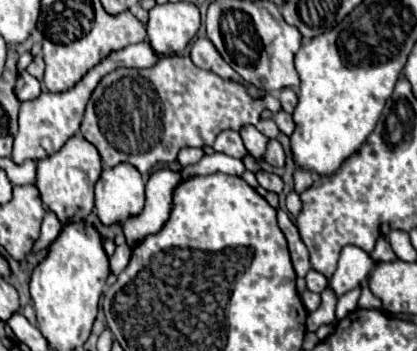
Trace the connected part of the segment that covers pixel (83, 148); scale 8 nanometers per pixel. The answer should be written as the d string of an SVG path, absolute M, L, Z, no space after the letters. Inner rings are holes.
M74 135L58 153L36 165L36 187L40 191L42 203L52 211L62 225L84 221L94 209L94 185L100 179L102 163L100 155L82 135Z

